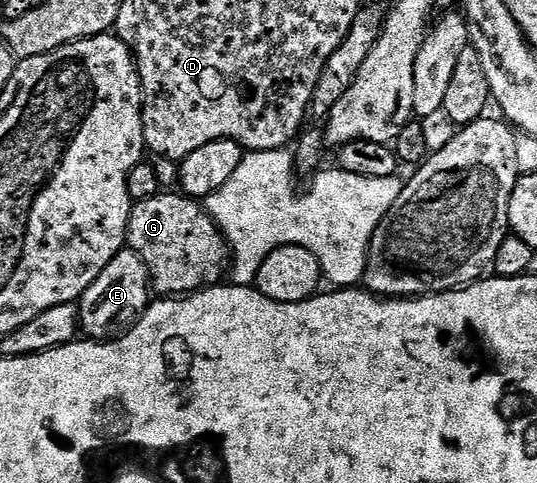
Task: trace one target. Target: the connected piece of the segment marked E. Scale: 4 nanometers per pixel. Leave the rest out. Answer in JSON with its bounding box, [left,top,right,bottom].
[79,249,151,340]

